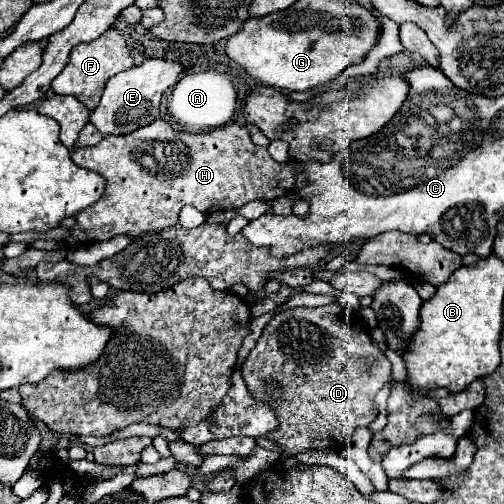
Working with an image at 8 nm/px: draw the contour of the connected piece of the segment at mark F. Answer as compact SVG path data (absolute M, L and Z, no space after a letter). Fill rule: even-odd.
M108 30L106 34L102 34L98 40L94 40L92 44L78 44L72 54L70 54L70 62L66 64L66 68L52 80L52 90L56 94L64 92L64 94L72 94L76 96L88 110L94 110L100 102L104 84L116 76L122 70L128 70L134 66L134 60L126 48L126 40L116 32L116 30Z

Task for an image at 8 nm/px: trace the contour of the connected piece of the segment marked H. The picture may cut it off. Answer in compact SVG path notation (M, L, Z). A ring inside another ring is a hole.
M156 120L154 124L132 132L130 136L104 136L100 144L92 148L78 148L72 152L72 160L76 166L92 170L106 180L106 190L98 204L92 204L84 212L78 212L76 226L68 230L68 246L80 246L90 242L104 242L114 236L126 234L130 238L140 236L142 232L164 230L178 222L178 214L182 206L190 204L196 210L210 214L216 210L236 210L252 200L274 200L292 192L296 182L294 164L278 164L270 158L266 148L256 146L250 140L250 132L246 126L230 122L222 128L202 134L190 134L182 130L172 130L172 126L164 120Z

